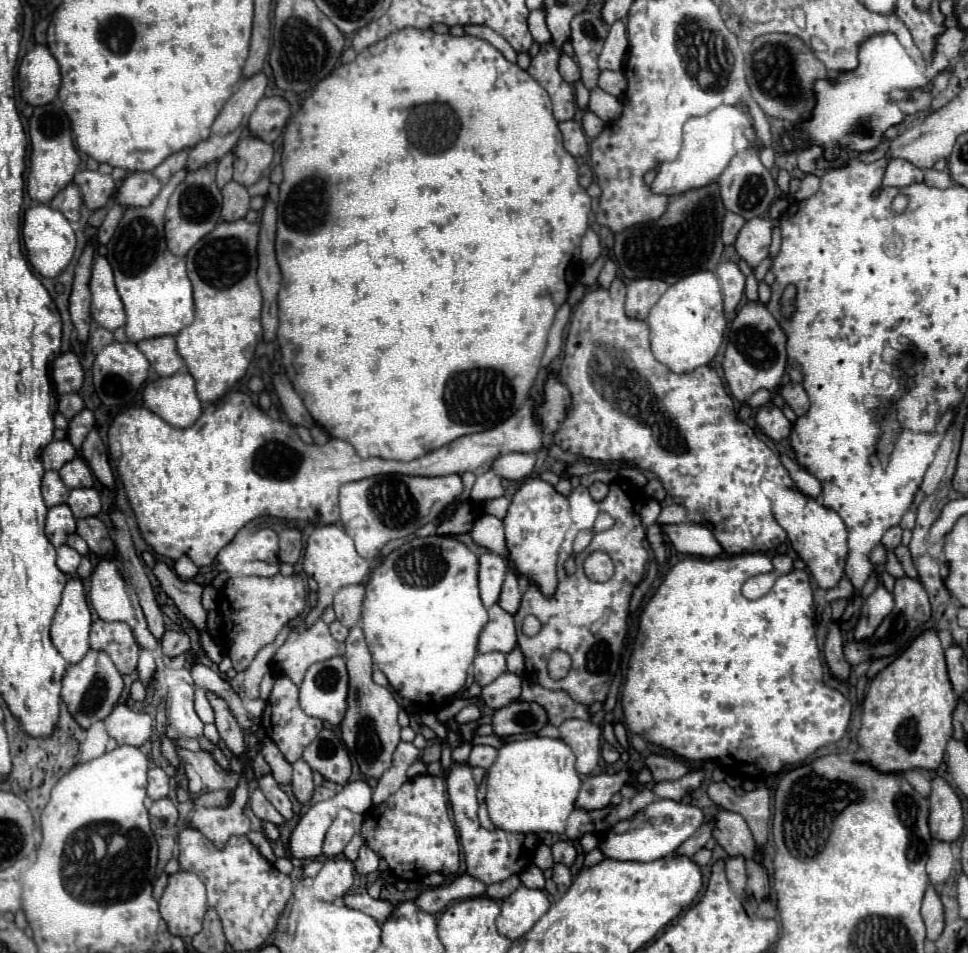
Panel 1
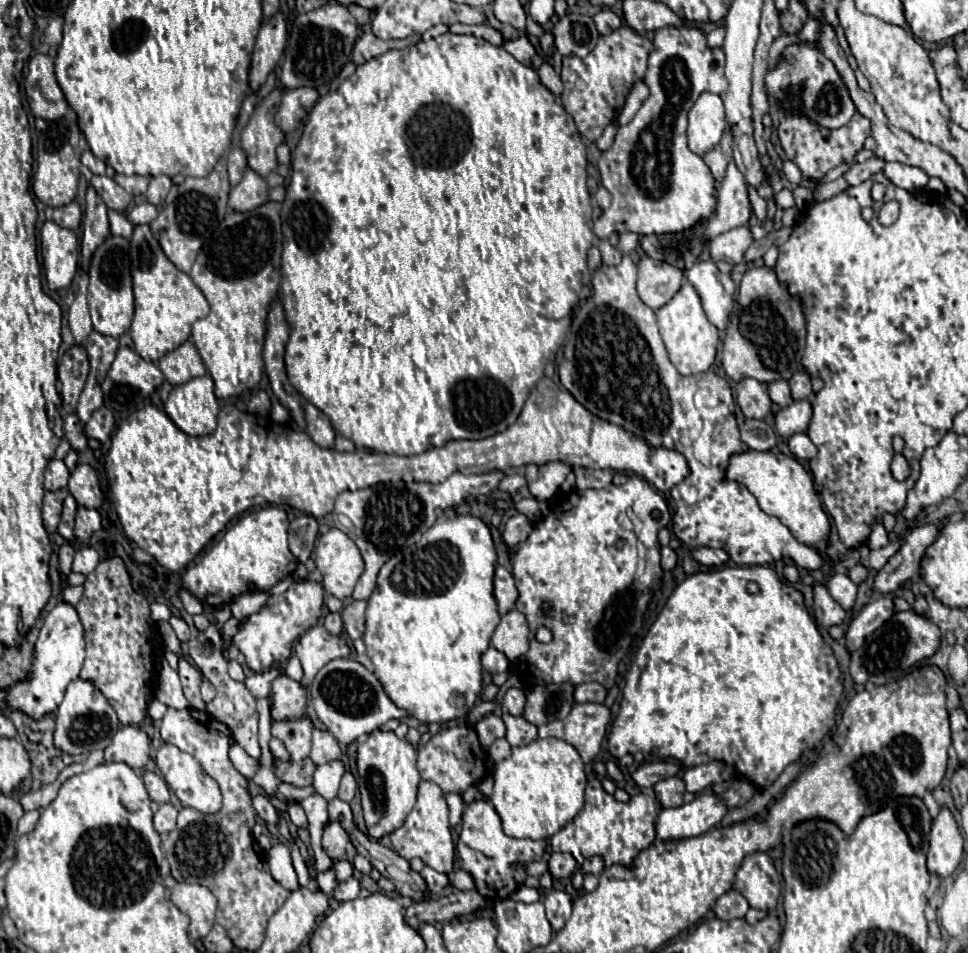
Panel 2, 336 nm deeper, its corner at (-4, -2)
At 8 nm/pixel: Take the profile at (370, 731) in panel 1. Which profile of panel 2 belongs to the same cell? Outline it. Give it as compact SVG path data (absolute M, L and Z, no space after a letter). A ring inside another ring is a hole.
M376 730L364 742L358 744L356 768L358 768L358 788L362 794L364 820L368 826L370 838L382 838L398 826L404 824L404 818L416 804L416 790L420 784L420 774L416 768L418 748L400 740L394 732Z

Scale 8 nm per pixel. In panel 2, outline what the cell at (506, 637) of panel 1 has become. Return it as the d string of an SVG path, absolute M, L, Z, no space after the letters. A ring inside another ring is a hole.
M510 610L502 616L498 628L492 634L492 646L504 652L510 662L528 652L528 622L522 612Z

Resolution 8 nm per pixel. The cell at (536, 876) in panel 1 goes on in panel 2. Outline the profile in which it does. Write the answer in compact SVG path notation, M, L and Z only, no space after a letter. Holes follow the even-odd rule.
M520 886L510 898L512 898L512 900L520 900L520 902L536 902L536 900L540 900L540 892L538 892L536 888Z

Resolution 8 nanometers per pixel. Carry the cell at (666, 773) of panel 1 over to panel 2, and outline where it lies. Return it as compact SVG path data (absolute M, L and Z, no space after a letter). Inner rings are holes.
M672 776L672 778L660 780L654 786L654 792L656 792L656 798L660 800L660 804L664 808L672 808L672 806L680 806L682 804L682 796L684 796L686 788L684 788L682 778Z

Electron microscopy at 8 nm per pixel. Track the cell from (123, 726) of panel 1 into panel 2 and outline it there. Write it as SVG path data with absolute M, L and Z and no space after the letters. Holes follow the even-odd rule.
M122 726L106 748L106 762L126 762L134 770L144 768L150 758L150 738L138 726Z

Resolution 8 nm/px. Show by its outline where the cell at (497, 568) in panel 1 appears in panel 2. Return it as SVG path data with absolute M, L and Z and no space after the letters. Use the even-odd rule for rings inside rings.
M498 566L496 568L496 576L494 576L494 598L498 602L498 612L502 616L508 610L514 608L514 602L516 602L516 586L514 586L512 574L504 566Z

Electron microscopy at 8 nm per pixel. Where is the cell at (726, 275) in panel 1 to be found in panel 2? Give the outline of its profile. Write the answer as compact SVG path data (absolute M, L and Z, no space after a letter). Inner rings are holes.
M698 262L692 266L692 270L686 272L686 278L700 294L708 320L718 330L724 330L734 308L736 284L732 278L728 274L722 274L714 262Z

